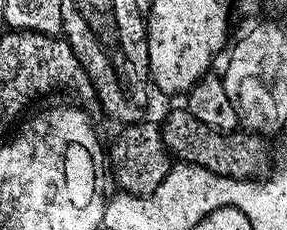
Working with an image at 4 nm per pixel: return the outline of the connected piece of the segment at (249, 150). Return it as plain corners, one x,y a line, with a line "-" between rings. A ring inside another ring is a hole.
185,107
167,114
159,132
165,148
178,162
198,165
215,175
248,181
260,178
270,168
269,149
262,134
248,131
220,133
207,127
207,123
199,123
199,119
195,119
195,115
191,115

